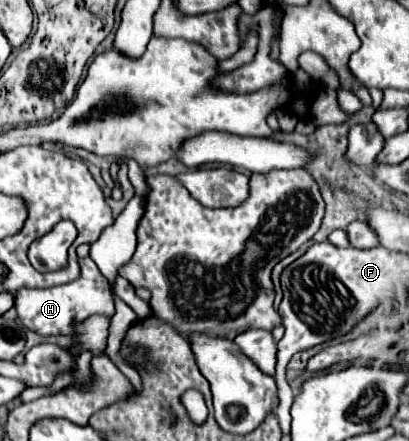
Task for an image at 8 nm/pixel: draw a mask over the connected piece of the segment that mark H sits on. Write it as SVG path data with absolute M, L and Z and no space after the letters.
M90 257L80 261L80 269L80 279L68 285L50 289L22 289L16 293L16 311L26 329L38 335L72 335L72 325L88 319L90 315L114 315L114 301L110 295L108 279L100 273Z

